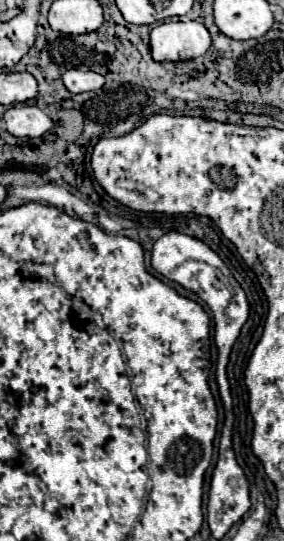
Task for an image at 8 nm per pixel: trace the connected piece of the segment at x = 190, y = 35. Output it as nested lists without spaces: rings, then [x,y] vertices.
[[[170,20],[150,32],[150,52],[156,62],[178,62],[202,56],[210,48],[210,32],[192,20]]]

